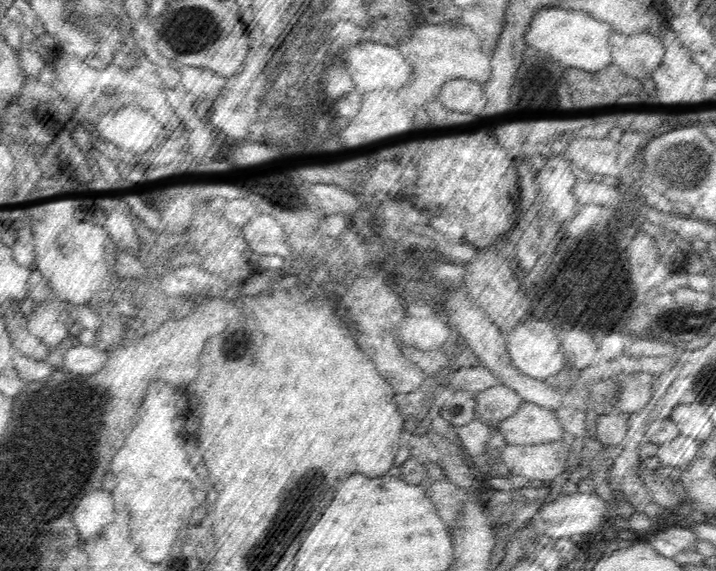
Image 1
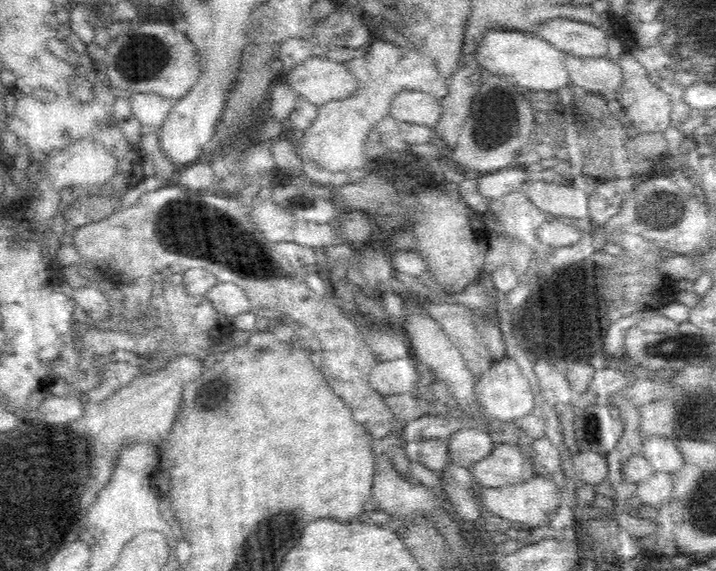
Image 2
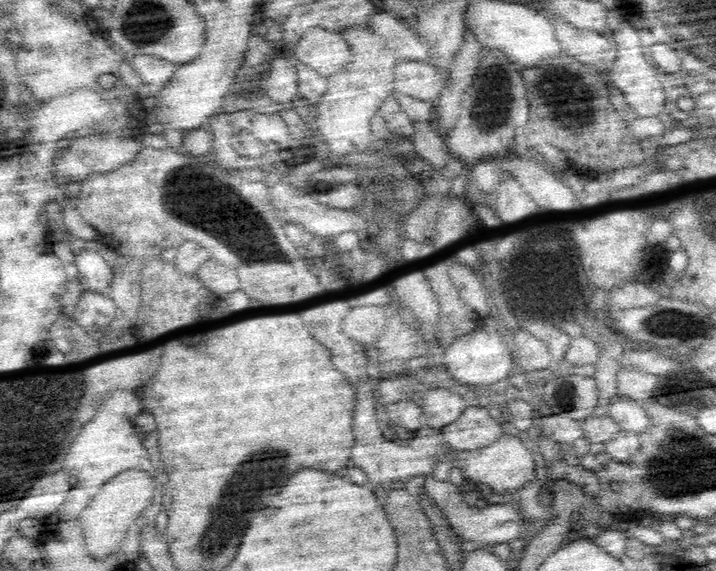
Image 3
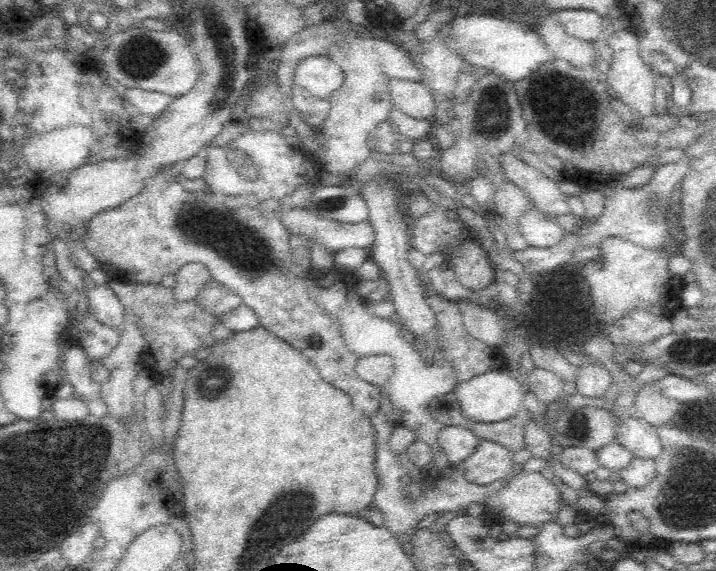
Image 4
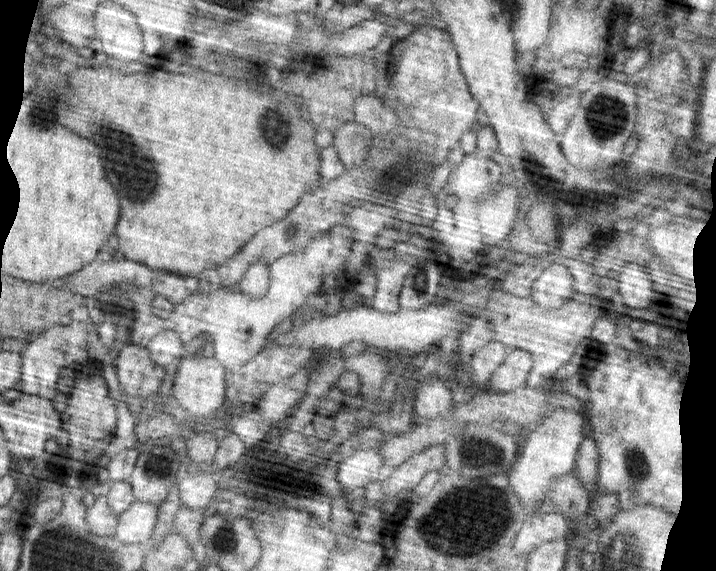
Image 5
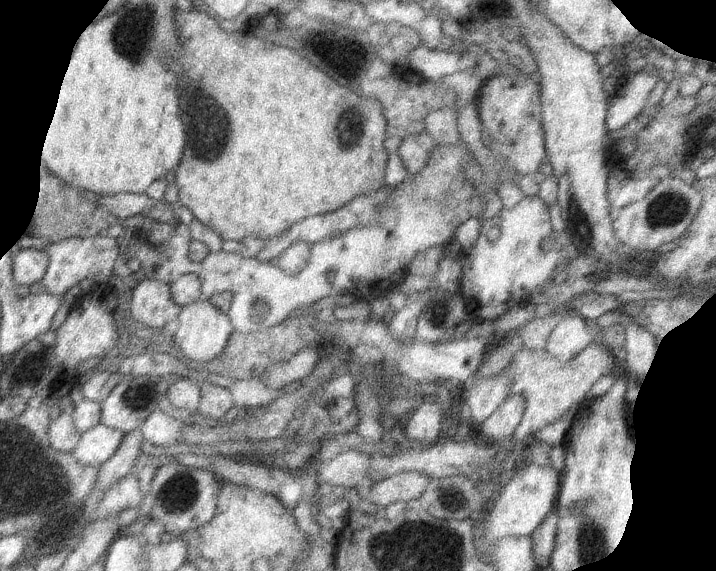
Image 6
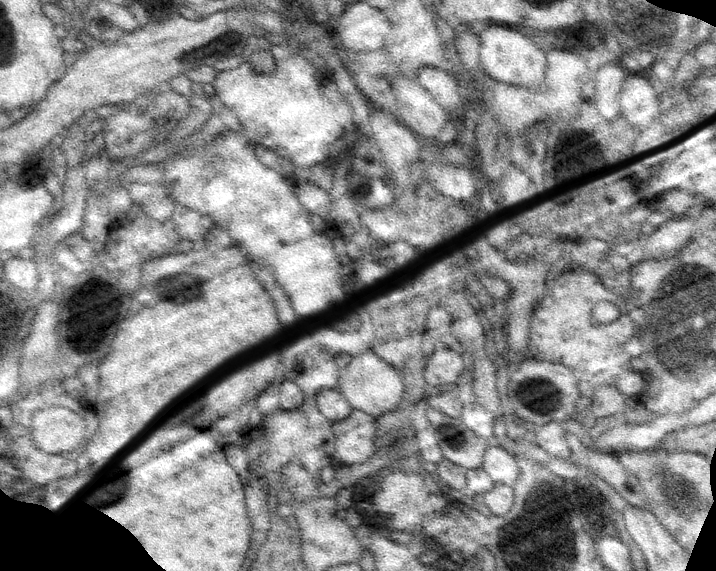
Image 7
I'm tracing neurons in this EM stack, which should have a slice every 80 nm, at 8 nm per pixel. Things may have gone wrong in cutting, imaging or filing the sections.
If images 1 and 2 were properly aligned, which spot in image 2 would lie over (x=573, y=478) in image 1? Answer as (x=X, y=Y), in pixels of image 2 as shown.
(x=555, y=522)

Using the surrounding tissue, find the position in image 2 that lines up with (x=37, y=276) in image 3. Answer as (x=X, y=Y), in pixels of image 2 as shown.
(x=41, y=313)

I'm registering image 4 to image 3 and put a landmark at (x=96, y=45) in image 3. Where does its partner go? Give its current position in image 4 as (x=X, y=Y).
(x=94, y=84)

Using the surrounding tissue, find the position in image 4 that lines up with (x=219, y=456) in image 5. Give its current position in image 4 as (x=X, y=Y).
(x=549, y=365)

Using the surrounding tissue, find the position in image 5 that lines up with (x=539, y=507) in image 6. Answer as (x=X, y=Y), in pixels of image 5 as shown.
(x=573, y=437)

